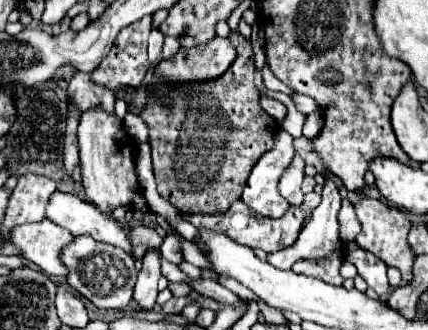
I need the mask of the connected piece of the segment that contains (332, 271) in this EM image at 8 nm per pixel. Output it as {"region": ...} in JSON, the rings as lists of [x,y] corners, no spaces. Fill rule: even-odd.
{"region":[[[331,255],[329,259],[323,261],[297,261],[293,265],[293,271],[313,275],[329,285],[341,285],[343,277],[339,275],[339,267],[341,267],[341,255]]]}

